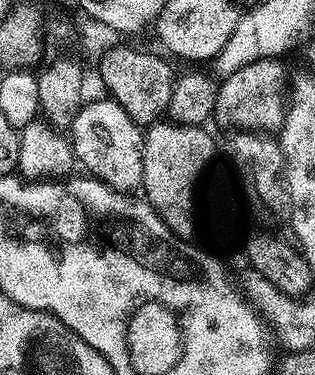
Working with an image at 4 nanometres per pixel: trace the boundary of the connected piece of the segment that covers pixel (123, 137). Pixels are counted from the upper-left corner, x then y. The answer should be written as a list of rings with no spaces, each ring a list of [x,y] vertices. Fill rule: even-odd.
[[[111,98],[92,100],[81,107],[80,113],[74,118],[70,129],[72,151],[82,165],[85,173],[95,179],[109,184],[120,192],[131,193],[139,189],[144,183],[144,138],[145,133],[141,125],[135,124],[122,110],[118,101]]]

